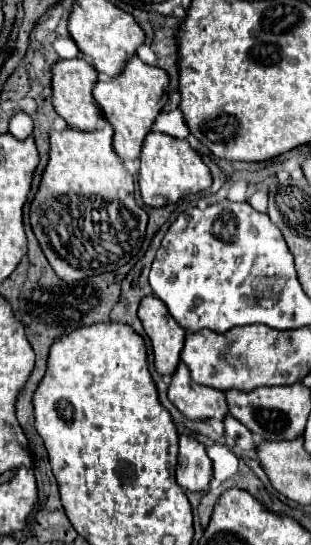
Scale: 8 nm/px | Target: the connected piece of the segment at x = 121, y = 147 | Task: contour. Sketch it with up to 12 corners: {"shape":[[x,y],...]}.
{"shape":[[138,57],[92,95],[120,159],[138,159],[168,75]]}

